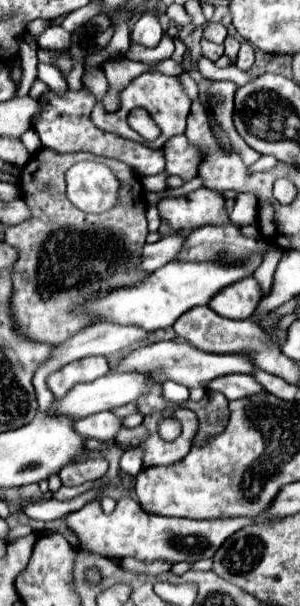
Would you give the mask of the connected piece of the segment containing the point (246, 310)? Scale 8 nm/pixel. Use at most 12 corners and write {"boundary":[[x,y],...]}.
{"boundary":[[256,278],[230,284],[210,300],[220,316],[246,320],[264,292]]}

